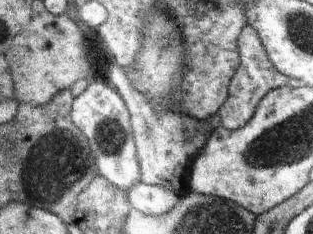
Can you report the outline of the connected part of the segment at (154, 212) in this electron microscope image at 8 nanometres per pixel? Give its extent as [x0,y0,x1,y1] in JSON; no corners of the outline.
[126,182,179,216]

